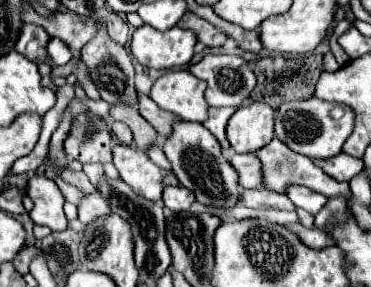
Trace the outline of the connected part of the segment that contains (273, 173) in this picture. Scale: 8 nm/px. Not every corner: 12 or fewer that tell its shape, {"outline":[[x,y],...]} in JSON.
{"outline":[[276,137],[254,155],[268,191],[304,185],[332,197],[348,183],[328,177]]}

